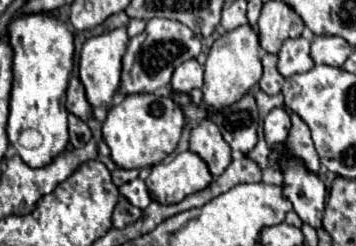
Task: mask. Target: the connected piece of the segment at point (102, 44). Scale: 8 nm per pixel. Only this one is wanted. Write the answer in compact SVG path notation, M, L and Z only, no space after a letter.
M117 28L101 36L93 36L83 44L81 60L79 60L79 78L85 86L87 100L91 106L101 106L105 102L111 102L111 98L115 96L119 86L119 76L121 76L121 58L125 54L127 42L129 42L127 28Z

